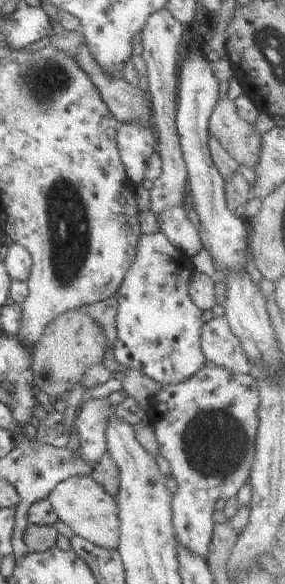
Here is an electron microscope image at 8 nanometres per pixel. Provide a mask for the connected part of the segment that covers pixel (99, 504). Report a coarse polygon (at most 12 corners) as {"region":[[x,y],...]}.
{"region":[[75,476],[46,499],[95,545],[119,547],[119,507],[94,479]]}

